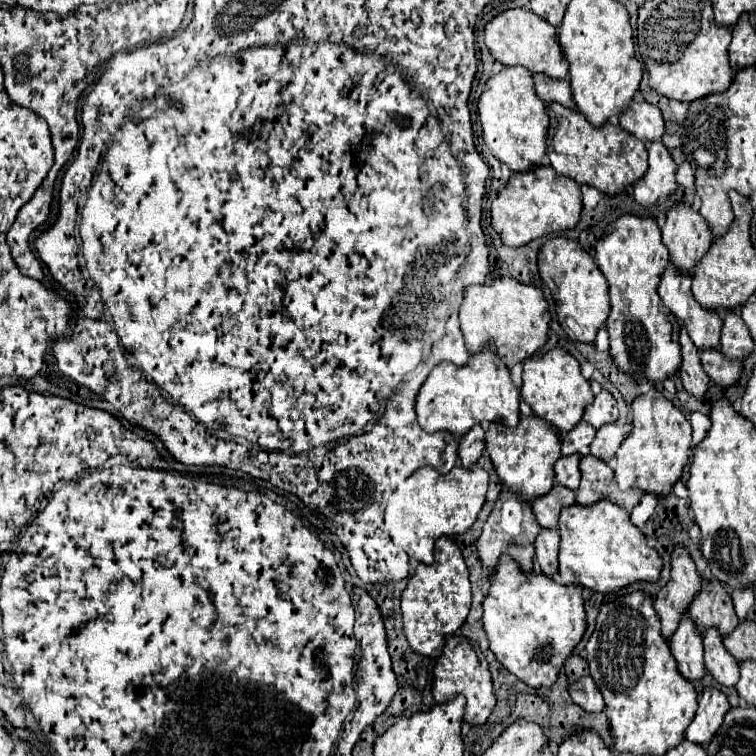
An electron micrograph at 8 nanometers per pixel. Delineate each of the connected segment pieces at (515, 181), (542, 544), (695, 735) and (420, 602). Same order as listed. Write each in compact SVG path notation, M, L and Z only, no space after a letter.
M549 165L525 173L513 173L505 191L491 203L491 227L509 247L523 247L529 241L573 229L581 215L581 191L579 185L567 177L559 177Z
M543 529L535 541L537 547L537 563L541 565L543 575L555 577L557 573L557 553L559 553L559 533L551 529Z
M705 689L699 695L699 709L693 723L685 731L685 739L697 745L707 745L711 737L719 731L725 713L729 711L727 697L717 689Z
M441 537L435 543L435 561L433 565L419 565L409 577L409 583L401 595L401 611L405 637L411 649L423 657L437 659L447 635L455 635L463 625L471 607L471 583L469 573L459 553L459 547L449 539Z

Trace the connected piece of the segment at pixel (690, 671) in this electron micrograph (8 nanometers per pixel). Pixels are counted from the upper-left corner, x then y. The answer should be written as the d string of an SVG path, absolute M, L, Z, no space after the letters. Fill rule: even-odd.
M685 615L675 631L675 635L669 641L671 653L677 661L677 669L679 673L695 683L701 681L701 677L705 675L705 663L703 663L703 643L701 643L701 635L695 629L695 623L691 621L689 615Z

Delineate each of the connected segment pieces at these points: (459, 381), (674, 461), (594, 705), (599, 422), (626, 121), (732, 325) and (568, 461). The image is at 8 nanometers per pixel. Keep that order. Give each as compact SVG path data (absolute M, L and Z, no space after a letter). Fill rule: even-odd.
M485 347L481 353L471 355L465 367L455 367L451 363L437 365L417 395L417 421L429 431L449 431L451 435L465 435L475 423L495 421L509 427L519 423L519 389L513 385L509 369L493 349Z
M655 389L637 397L631 409L633 409L633 431L625 437L625 441L617 451L615 481L619 489L635 487L641 489L643 493L667 497L673 485L681 479L683 467L689 463L691 425L685 419L685 415Z
M583 677L583 679L575 681L573 685L569 685L569 695L571 695L573 703L577 703L581 709L585 709L589 713L597 713L597 711L605 709L603 695L591 677Z
M601 391L595 397L595 401L585 409L585 415L583 415L583 421L595 429L601 429L603 425L613 423L617 419L619 419L617 403L609 391Z
M633 101L631 107L619 117L619 125L627 133L639 137L639 141L645 141L645 145L661 141L661 135L665 131L661 111L647 101Z
M727 311L723 317L723 331L721 331L721 353L729 359L743 361L753 351L753 339L749 335L747 325L737 315L737 311Z
M571 455L571 457L561 457L555 463L555 481L567 489L577 491L579 487L579 455Z

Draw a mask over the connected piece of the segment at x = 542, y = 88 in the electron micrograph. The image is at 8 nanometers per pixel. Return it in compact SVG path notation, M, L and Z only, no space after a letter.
M537 75L533 79L535 79L535 91L543 103L547 103L547 105L549 103L561 103L569 109L575 107L573 93L571 93L571 87L567 81L555 81L547 75Z

